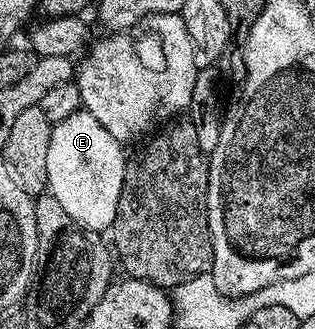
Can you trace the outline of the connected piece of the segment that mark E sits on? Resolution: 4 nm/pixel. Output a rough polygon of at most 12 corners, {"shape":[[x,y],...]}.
{"shape":[[84,109],[54,124],[47,191],[106,232],[128,156]]}

